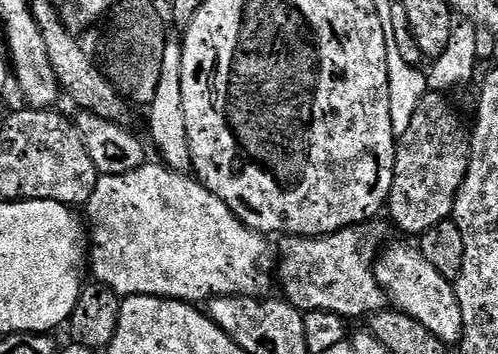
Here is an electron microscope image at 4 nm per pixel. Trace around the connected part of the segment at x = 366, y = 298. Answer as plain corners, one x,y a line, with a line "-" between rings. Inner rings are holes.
376,224
348,226
336,234
318,238
281,237
280,263
275,263
274,278
283,301
304,314
315,310
334,312
346,320
363,319
369,312
385,309
390,299
376,279
374,263
378,258
378,249
372,239
382,237
384,230
372,225

